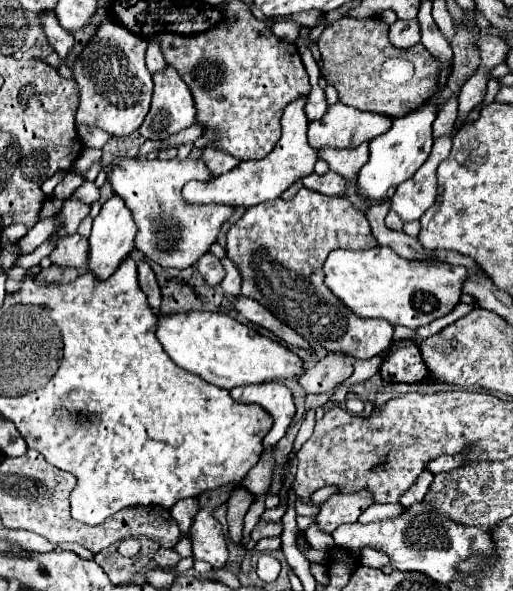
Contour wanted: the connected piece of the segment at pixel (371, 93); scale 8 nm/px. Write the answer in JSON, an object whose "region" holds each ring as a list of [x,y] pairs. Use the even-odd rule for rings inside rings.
{"region":[[[338,19],[322,31],[318,39],[318,49],[322,57],[320,77],[326,79],[328,85],[334,85],[338,91],[338,101],[360,111],[382,113],[386,117],[406,115],[414,107],[426,103],[426,99],[436,95],[436,81],[438,81],[438,61],[422,47],[422,43],[414,45],[412,49],[398,51],[388,41],[388,25],[380,19]],[[390,57],[404,57],[414,65],[414,77],[406,85],[390,85],[384,83],[380,77],[382,63]]]}

